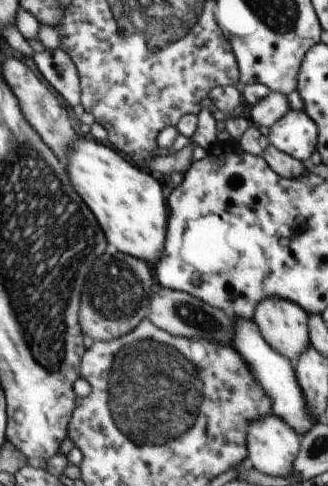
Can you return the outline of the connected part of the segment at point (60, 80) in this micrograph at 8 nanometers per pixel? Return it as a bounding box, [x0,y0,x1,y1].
[33,48,81,107]

